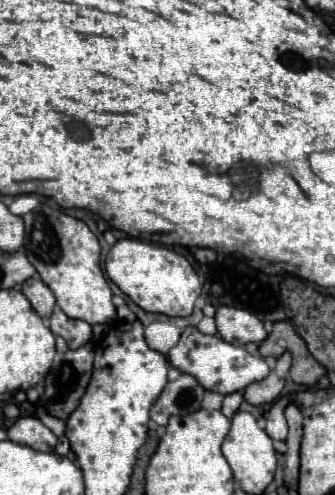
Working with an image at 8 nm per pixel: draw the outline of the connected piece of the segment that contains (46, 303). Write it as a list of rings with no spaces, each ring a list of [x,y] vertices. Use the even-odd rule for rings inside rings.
[[[30,277],[24,285],[22,285],[22,293],[28,297],[28,301],[32,303],[34,311],[40,315],[40,317],[50,317],[52,315],[52,309],[56,305],[56,299],[50,291],[50,287],[44,285],[44,281],[40,277]]]

